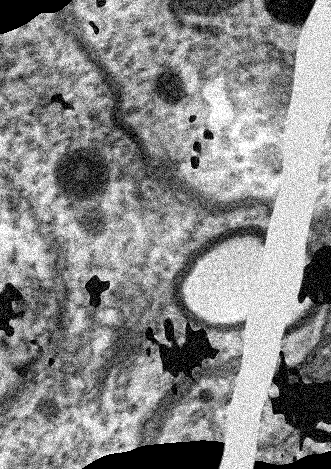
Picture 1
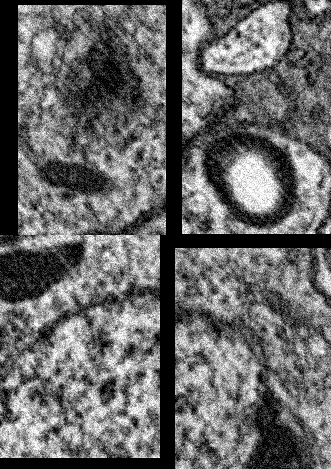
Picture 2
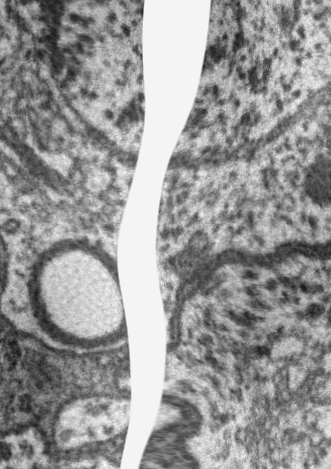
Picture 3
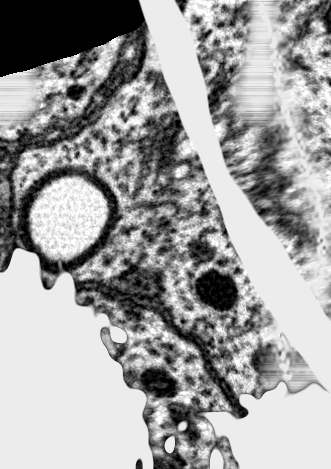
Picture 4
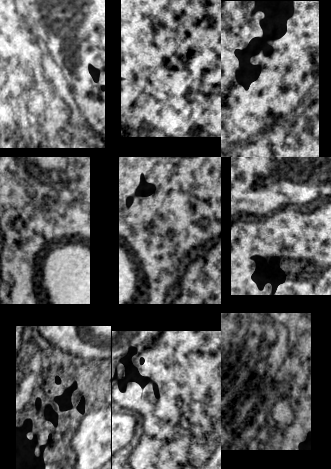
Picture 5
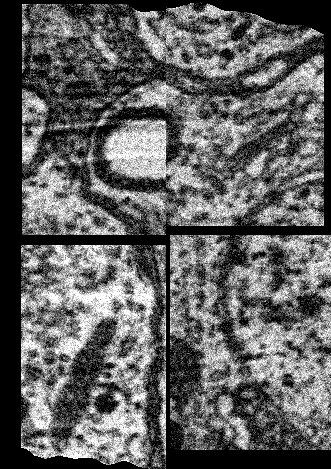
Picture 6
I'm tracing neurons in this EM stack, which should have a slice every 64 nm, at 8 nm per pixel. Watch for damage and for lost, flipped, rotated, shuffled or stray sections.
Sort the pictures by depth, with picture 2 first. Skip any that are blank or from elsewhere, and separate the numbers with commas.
2, 5, 6, 3, 4, 1

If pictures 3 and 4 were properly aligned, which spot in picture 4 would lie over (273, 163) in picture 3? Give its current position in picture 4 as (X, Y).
(253, 304)

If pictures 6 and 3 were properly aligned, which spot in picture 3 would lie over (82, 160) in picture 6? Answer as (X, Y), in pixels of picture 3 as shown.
(113, 350)

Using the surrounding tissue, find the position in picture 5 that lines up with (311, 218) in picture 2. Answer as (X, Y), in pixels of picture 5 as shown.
(13, 251)

